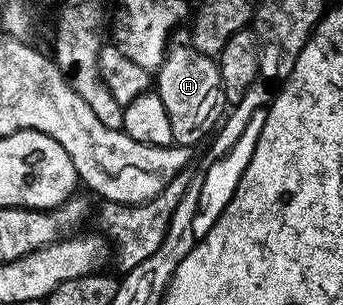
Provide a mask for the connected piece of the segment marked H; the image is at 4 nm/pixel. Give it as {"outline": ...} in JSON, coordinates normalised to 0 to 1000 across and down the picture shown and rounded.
{"outline":[[[507,141],[487,157],[484,187],[455,230],[455,302],[478,325],[478,354],[501,400],[507,472],[566,482],[589,446],[598,452],[638,407],[653,321],[636,207],[627,190],[569,161],[563,144]]]}

